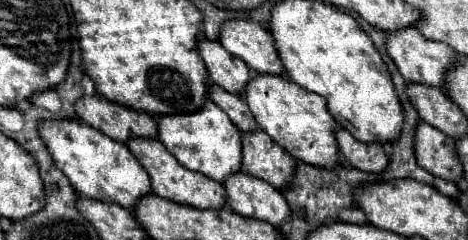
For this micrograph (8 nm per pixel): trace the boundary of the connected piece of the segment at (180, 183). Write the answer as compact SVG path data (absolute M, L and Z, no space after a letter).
M130 139L126 145L134 153L134 157L140 161L140 165L148 171L148 175L152 179L152 189L156 195L170 199L170 201L176 201L176 203L182 203L182 205L192 205L196 209L224 209L226 207L226 189L222 187L222 183L208 179L202 173L196 173L196 171L182 167L160 141Z

